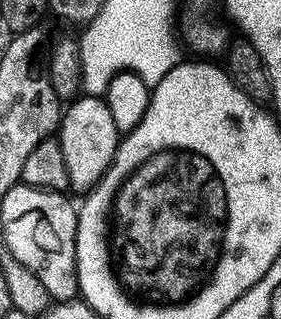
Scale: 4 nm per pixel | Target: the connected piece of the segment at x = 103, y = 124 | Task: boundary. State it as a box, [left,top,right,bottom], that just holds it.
[57,95,121,193]

